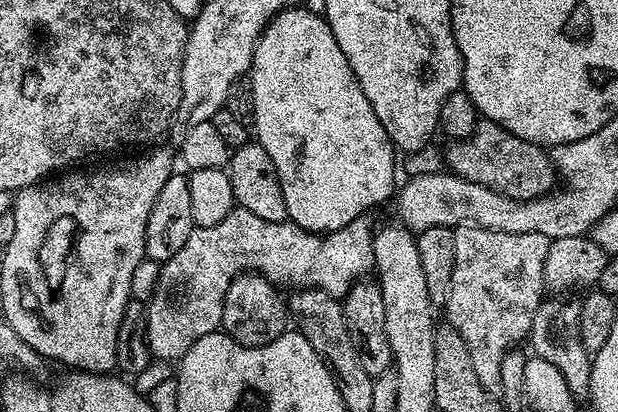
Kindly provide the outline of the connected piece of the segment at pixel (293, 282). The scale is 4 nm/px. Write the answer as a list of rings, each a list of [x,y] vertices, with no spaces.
[[[235,208],[212,228],[195,226],[192,236],[184,243],[184,248],[176,252],[168,261],[158,267],[158,279],[154,281],[154,291],[146,308],[146,331],[151,355],[155,359],[177,363],[192,348],[200,336],[215,333],[222,324],[222,301],[236,276],[253,272],[264,275],[269,282],[279,288],[306,288],[323,290],[333,298],[341,299],[356,283],[367,277],[366,273],[374,270],[374,236],[369,217],[363,216],[352,220],[344,228],[331,234],[313,234],[289,220],[273,222],[263,220],[252,212]]]

